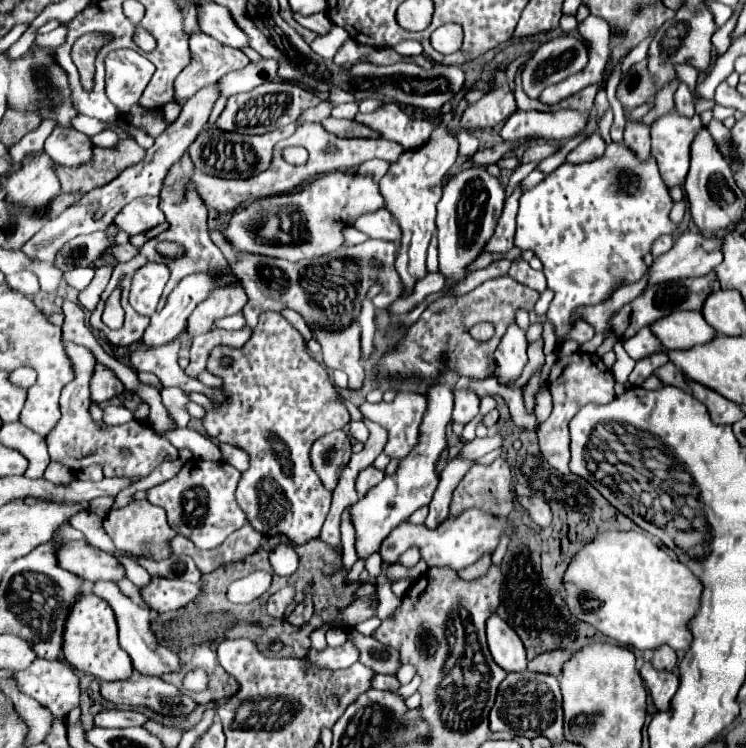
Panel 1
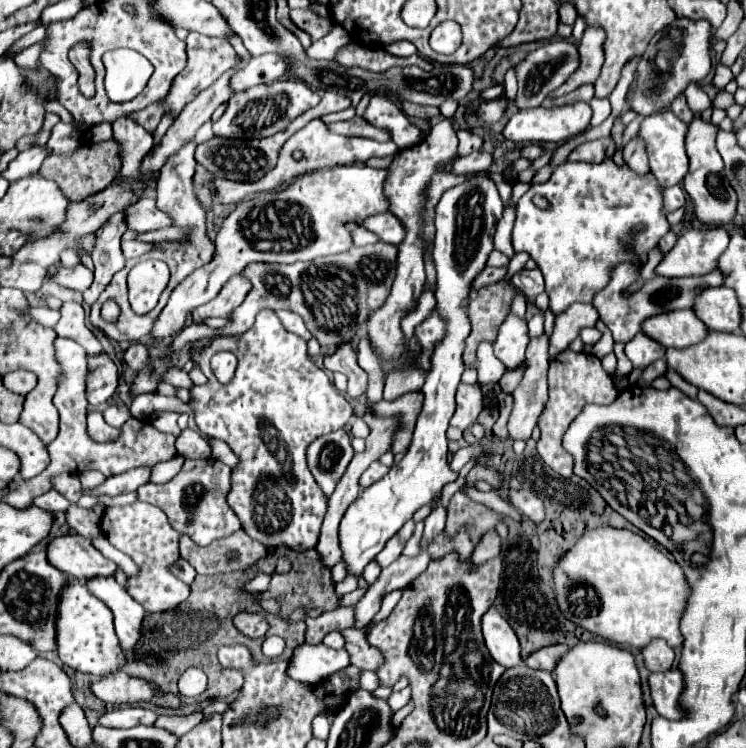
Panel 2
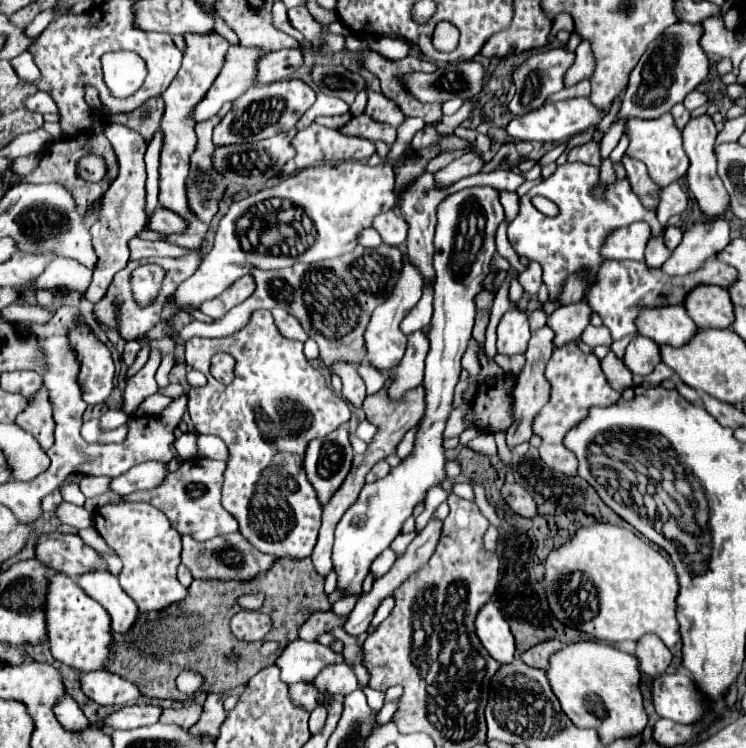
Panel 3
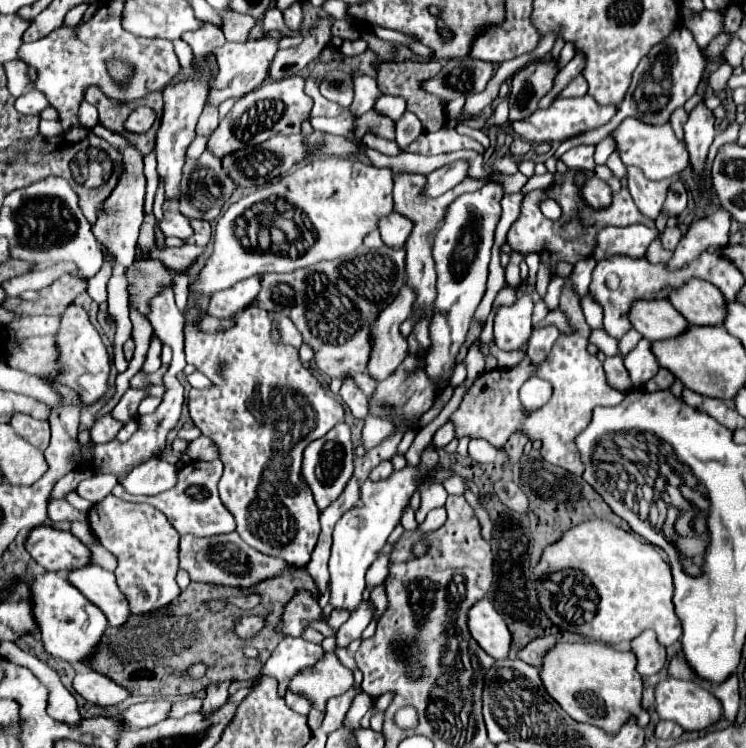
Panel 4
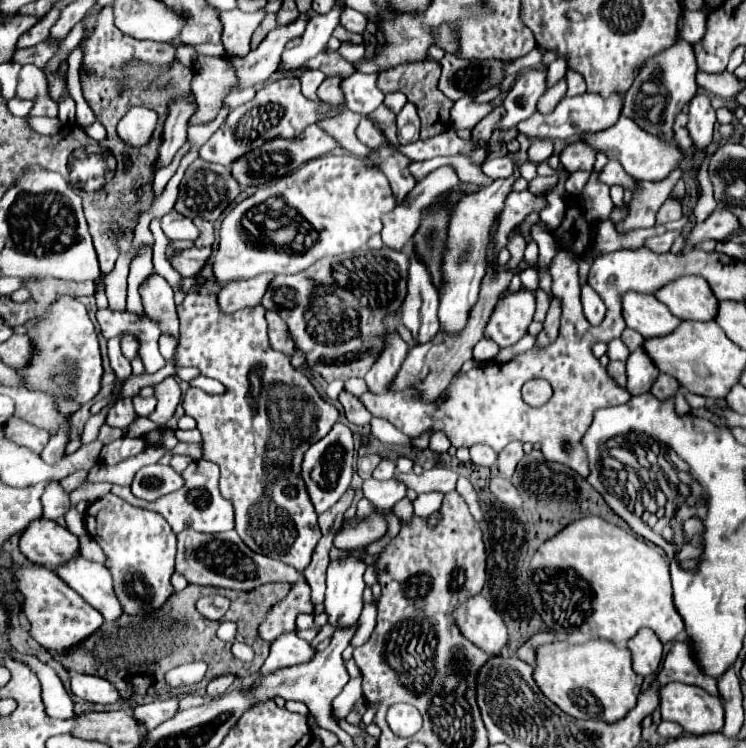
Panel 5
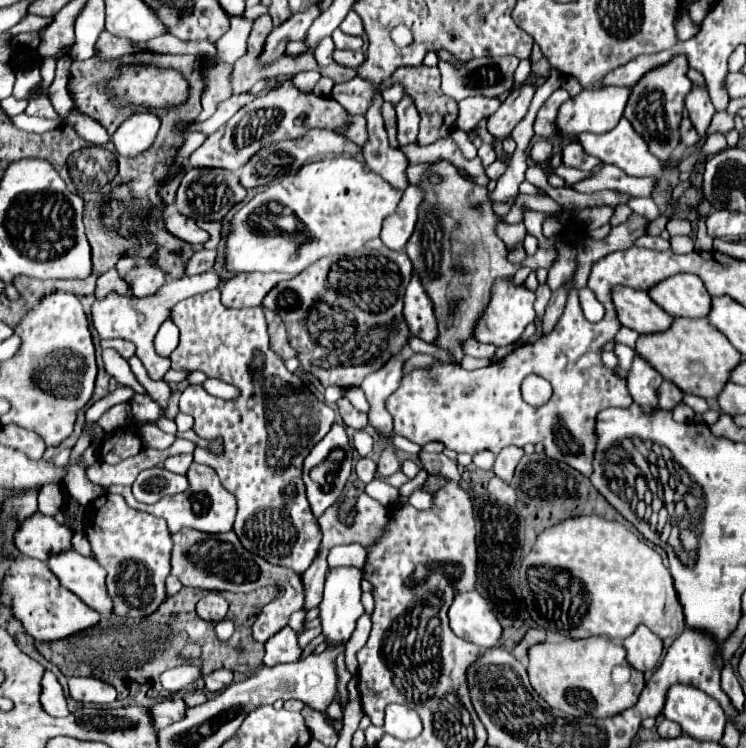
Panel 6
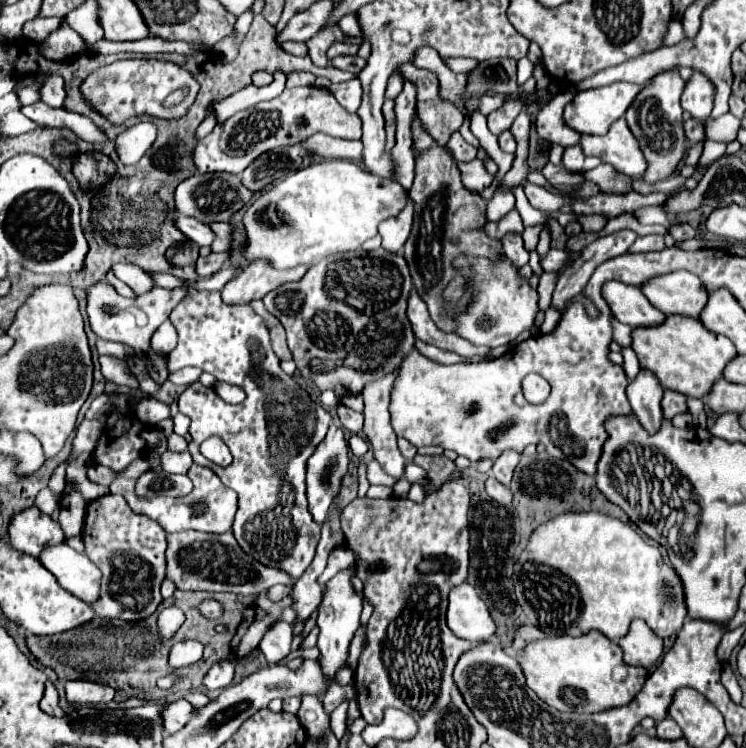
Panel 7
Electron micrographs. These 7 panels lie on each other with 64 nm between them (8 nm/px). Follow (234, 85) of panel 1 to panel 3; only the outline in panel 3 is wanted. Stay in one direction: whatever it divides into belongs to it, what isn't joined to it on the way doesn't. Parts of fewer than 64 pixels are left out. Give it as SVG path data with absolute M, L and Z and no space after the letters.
M302 48L268 52L256 62L256 84L270 84L290 78L302 66L302 62Z

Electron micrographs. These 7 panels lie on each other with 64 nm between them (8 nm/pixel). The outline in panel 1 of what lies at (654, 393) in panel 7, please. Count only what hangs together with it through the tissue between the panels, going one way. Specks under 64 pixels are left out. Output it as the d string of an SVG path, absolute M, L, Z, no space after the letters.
M644 326L640 332L636 332L632 338L624 340L624 350L634 358L634 360L642 360L648 354L654 354L658 350L662 350L660 340L652 334L650 326Z

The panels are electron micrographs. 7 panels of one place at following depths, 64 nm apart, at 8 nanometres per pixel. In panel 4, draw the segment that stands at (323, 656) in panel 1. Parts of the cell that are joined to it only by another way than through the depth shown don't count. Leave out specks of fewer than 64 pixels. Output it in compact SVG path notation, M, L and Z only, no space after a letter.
M286 636L268 658L262 674L270 674L278 680L278 694L284 698L288 682L298 672L312 668L322 656L324 656L324 650L320 644L308 642L304 638Z

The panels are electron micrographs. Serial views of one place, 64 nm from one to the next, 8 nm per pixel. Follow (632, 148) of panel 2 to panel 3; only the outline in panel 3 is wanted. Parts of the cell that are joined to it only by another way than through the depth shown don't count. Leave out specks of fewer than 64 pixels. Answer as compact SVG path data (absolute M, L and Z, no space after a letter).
M624 154L622 164L624 164L626 172L628 172L628 178L630 178L630 184L632 184L634 192L642 198L642 202L648 208L656 208L662 188L656 186L652 182L652 178L648 178L648 170L644 168L644 162L640 162L636 158L628 158L628 154Z

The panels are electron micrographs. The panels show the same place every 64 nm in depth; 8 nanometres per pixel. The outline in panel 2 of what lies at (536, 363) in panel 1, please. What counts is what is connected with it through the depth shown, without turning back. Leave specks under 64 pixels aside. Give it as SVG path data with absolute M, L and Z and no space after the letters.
M523 363L520 368L514 371L506 371L499 381L500 387L503 392L511 394L521 382L526 364Z

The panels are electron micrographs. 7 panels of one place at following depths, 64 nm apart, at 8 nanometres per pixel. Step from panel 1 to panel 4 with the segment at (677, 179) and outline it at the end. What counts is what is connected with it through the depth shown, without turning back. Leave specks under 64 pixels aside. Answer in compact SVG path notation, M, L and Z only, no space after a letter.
M626 118L614 132L612 136L616 138L616 148L620 150L622 162L626 166L638 166L642 168L644 176L650 180L666 180L672 178L674 174L680 174L688 166L688 152L682 140L676 138L670 122L664 126L652 126L646 122L640 122L636 118Z

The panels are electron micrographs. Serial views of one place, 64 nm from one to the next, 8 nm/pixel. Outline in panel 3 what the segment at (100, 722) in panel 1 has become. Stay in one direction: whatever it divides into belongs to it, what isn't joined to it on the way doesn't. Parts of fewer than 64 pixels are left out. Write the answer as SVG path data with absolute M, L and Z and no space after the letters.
M134 704L134 706L124 706L104 718L104 724L108 728L138 728L138 726L150 726L156 724L162 714L162 708L152 706L152 704Z

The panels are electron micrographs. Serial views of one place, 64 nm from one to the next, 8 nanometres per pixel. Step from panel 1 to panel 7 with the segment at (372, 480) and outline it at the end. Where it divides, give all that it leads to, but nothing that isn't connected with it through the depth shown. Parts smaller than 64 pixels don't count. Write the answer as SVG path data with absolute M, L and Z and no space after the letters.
M398 370L364 386L364 390L362 390L364 418L366 418L364 434L370 442L370 446L374 450L374 458L380 462L382 470L394 478L402 478L406 460L402 458L402 454L396 446L396 432L390 426L390 414L388 414L390 392L392 392L392 382L396 380L396 374L398 374Z

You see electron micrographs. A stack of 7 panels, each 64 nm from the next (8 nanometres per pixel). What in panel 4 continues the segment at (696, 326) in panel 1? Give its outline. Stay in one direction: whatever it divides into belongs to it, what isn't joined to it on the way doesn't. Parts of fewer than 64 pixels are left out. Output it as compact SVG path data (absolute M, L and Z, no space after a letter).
M638 300L630 308L632 326L650 342L678 338L688 330L688 320L670 302Z

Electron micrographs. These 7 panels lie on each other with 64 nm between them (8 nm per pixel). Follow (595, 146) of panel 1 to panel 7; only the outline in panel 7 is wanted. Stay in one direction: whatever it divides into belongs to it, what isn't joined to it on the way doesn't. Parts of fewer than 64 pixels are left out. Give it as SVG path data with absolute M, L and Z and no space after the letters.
M576 144L576 146L568 146L564 150L564 158L562 158L562 164L568 168L568 170L574 170L574 172L582 172L582 170L592 170L600 164L600 158L588 158L584 156L582 148Z

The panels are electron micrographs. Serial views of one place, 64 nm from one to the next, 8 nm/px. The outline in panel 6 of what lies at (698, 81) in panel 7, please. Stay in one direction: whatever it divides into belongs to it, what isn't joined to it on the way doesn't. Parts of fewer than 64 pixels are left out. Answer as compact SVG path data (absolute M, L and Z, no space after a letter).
M694 86L690 90L690 94L686 96L686 110L688 110L692 126L696 128L700 138L706 138L710 120L712 120L716 110L714 110L714 106L708 98L708 90L704 86Z

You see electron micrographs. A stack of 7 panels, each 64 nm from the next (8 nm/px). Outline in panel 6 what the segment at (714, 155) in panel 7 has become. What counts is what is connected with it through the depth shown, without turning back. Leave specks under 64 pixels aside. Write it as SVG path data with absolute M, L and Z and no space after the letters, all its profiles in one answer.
M716 133L706 138L702 153L704 155L716 154L727 148L727 141L724 135Z

